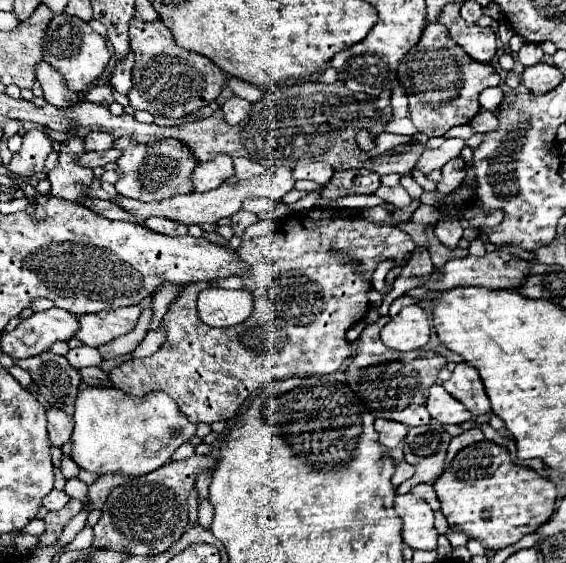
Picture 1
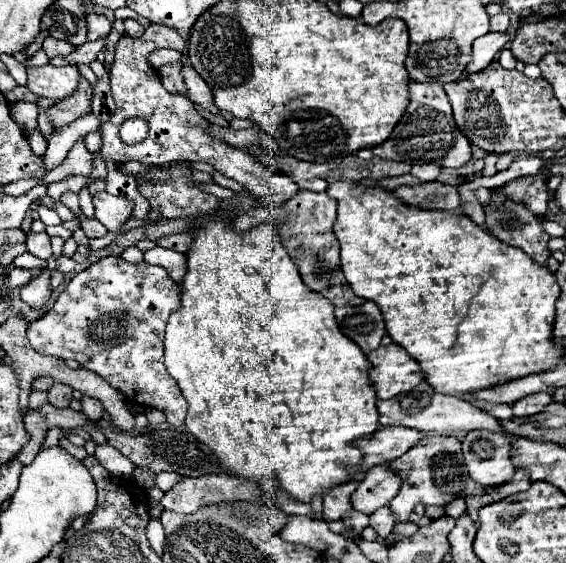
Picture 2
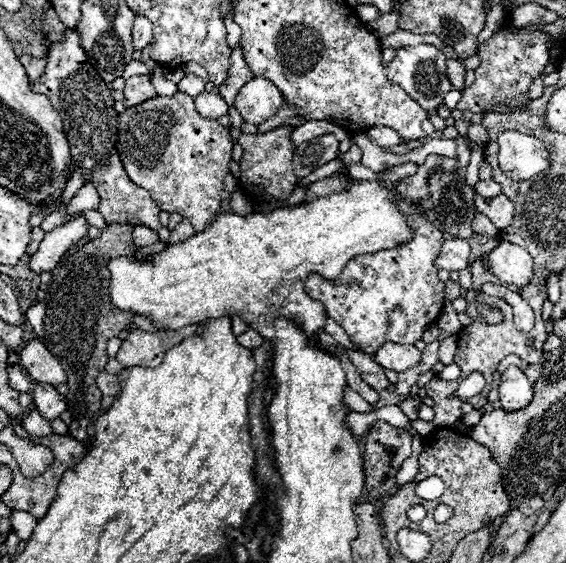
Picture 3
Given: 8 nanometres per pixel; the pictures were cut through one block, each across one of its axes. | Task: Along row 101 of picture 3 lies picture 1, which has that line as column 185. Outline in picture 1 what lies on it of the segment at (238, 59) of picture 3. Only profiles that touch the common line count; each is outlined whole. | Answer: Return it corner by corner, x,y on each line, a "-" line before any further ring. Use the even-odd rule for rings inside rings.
154,216
154,218
148,218
144,222
144,226
158,232
158,234
166,234
166,236
184,236
184,234
188,234
188,226
182,226
174,220
170,220
170,218
156,218

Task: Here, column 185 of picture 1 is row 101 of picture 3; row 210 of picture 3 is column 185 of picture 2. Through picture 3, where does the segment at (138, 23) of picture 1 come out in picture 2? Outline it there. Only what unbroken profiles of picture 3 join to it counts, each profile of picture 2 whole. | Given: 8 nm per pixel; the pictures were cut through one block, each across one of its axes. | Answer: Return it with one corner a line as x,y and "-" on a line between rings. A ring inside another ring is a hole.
152,24
146,28
146,32
140,38
122,36
116,44
116,58
110,66
110,84
112,84
112,98
116,102
116,110
110,116
108,122
102,124
102,158
114,160
116,164
128,162
128,160
140,160
146,164
170,164
178,160
192,160
192,162
208,162
216,170
220,170
226,178
236,180
244,186
244,190
256,198
262,200
262,204
270,210
280,208
284,202
288,202
292,196
296,196
298,186
288,178
286,174
274,174
266,166
262,166
258,160
254,160
246,150
238,150
228,146
222,140
214,140
206,134
208,120
204,120
194,104
186,96
170,94
158,76
158,72
148,64
150,52
156,48
174,48
174,50
186,50
186,40
172,28
-
128,118
144,118
148,122
148,136
138,144
124,144
118,130

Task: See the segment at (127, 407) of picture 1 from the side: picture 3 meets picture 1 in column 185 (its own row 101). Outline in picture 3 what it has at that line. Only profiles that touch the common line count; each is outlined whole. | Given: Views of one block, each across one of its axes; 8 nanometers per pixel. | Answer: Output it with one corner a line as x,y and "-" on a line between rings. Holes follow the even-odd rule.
430,44
406,46
396,50
386,76
392,84
398,84
406,92
410,92
410,96
426,110
426,114
434,114
444,102
444,94
452,90
452,84
446,76
446,56
442,54
442,50

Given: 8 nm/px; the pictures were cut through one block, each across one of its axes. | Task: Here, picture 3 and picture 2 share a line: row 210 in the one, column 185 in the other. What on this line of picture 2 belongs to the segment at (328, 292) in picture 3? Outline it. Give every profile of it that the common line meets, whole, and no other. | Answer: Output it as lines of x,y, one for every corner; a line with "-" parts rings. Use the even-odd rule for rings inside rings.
120,256
102,258
86,270
78,272
58,296
52,310
28,326
30,346
44,356
76,360
80,366
98,374
112,388
122,392
128,402
158,408
166,414
168,424
182,426
188,404
176,380
170,378
164,368
164,328
172,310
180,306
178,292
178,284
162,266
152,266
148,262
130,264
124,262

